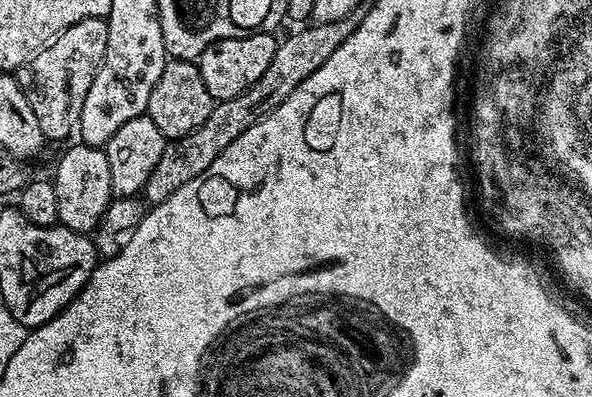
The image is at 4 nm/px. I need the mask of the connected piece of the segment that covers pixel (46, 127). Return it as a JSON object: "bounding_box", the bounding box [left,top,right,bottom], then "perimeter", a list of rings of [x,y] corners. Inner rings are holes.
{"bounding_box":[16,19,108,141],"perimeter":[[[85,19],[80,25],[72,25],[44,53],[36,53],[32,61],[19,67],[16,78],[36,113],[46,141],[66,139],[78,131],[80,113],[84,109],[84,97],[92,89],[92,81],[98,72],[102,58],[106,56],[108,45],[108,25],[105,19]]]}

